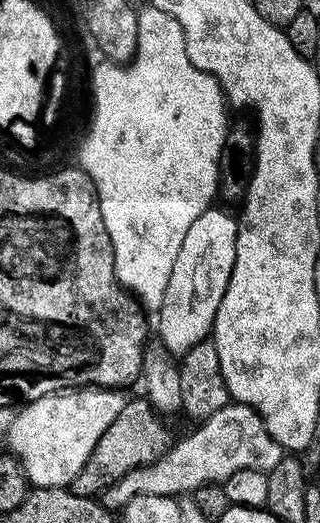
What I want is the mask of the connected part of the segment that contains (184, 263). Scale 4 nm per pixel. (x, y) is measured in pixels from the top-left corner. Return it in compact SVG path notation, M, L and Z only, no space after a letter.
M217 207L203 210L203 214L191 222L183 246L179 246L179 254L175 254L175 266L171 266L171 278L167 278L167 290L163 290L163 302L155 309L155 336L161 339L158 340L160 347L174 358L180 358L187 349L212 333L219 302L223 302L227 282L231 282L238 217L234 213L232 216L228 207Z

